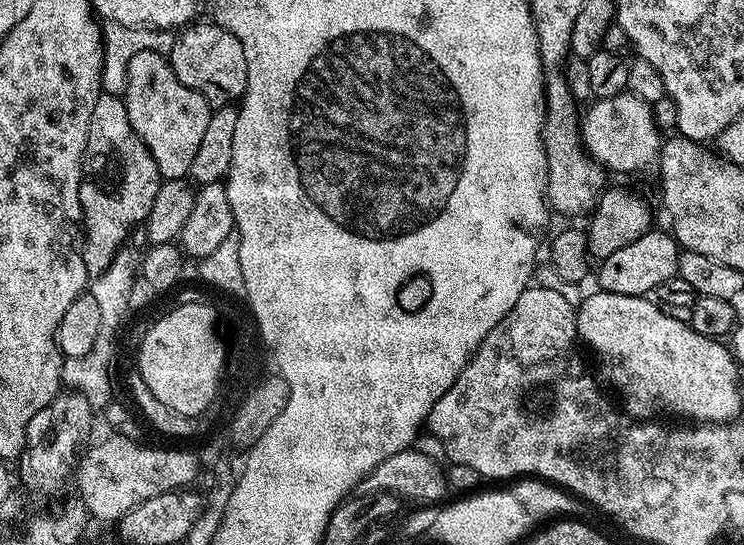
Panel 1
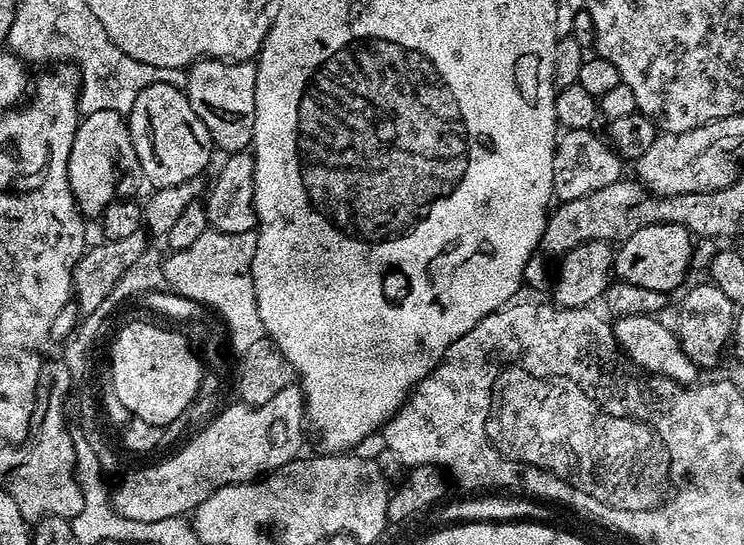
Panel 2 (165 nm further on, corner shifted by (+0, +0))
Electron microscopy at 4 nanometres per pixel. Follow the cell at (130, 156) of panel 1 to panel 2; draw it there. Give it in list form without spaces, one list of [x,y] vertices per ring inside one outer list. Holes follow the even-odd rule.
[[[94,110],[81,119],[74,134],[74,146],[70,150],[68,181],[76,205],[85,214],[103,213],[112,204],[135,197],[132,195],[139,190],[140,184],[145,183],[144,171],[130,138],[128,121],[121,113]]]

